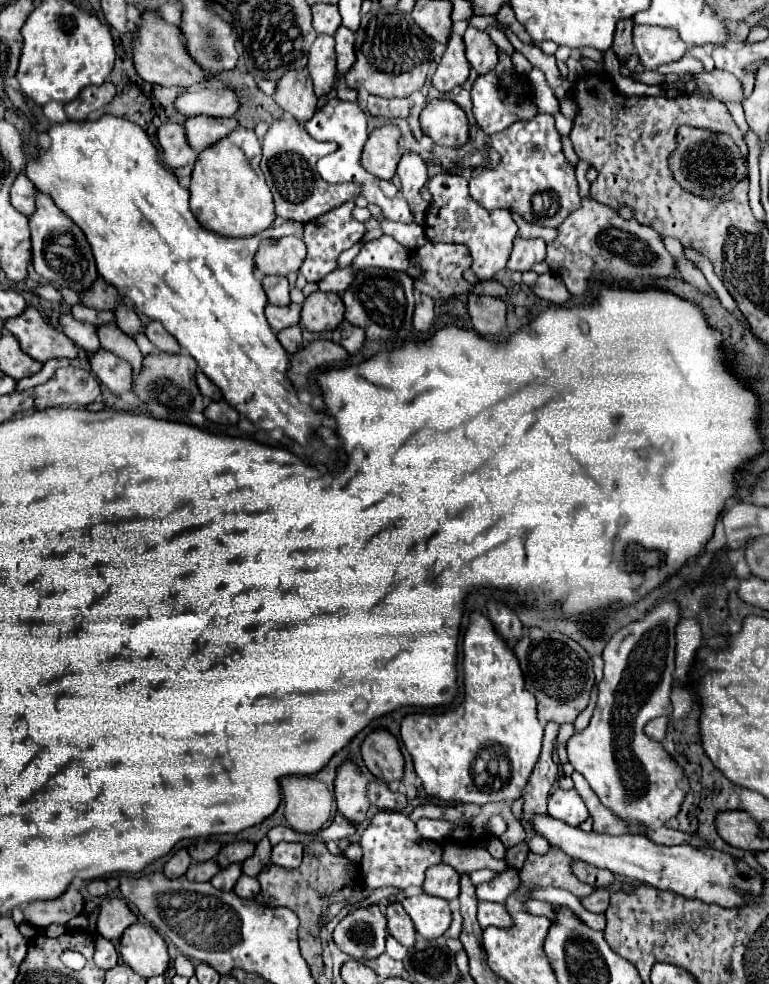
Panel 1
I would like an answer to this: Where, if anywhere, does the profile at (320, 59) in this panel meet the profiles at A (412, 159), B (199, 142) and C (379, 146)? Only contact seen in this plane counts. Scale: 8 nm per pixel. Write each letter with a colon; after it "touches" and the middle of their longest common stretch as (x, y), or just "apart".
A: apart
B: apart
C: apart

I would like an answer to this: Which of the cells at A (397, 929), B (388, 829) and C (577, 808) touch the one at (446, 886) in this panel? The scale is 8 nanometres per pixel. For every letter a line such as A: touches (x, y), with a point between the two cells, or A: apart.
A: apart
B: touches (425, 872)
C: apart

